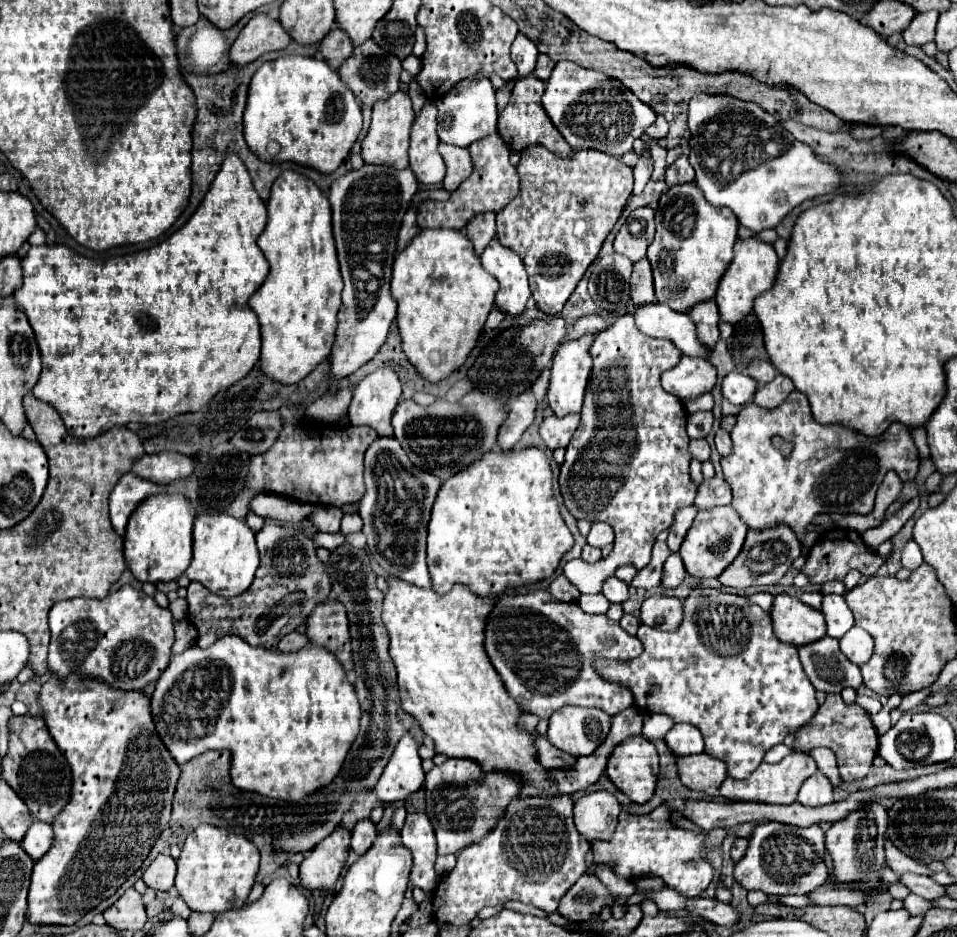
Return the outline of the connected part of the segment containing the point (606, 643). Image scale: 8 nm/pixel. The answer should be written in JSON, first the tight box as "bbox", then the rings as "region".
{"bbox":[484,591,642,719],"region":[[[548,591],[500,595],[488,615],[484,637],[490,663],[524,713],[548,719],[564,705],[582,705],[616,715],[634,705],[626,687],[604,681],[592,669],[594,653],[614,659],[634,659],[642,653],[642,643],[606,615],[590,615],[574,601],[556,601]]]}

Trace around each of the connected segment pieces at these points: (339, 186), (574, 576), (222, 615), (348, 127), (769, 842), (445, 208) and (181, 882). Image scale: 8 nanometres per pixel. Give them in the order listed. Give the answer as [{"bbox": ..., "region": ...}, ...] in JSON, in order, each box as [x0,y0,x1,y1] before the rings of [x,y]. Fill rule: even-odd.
[{"bbox":[328,163,418,383],"region":[[[364,163],[360,169],[346,171],[328,191],[334,239],[344,279],[336,345],[332,349],[334,383],[360,369],[378,353],[396,319],[396,301],[390,297],[392,261],[396,255],[398,231],[416,189],[418,181],[410,169]]]},{"bbox":[560,313,698,593],"region":[[[626,313],[596,335],[590,355],[594,359],[594,367],[586,389],[582,421],[566,447],[566,461],[560,467],[560,491],[572,517],[592,523],[608,523],[614,529],[616,539],[614,549],[606,559],[598,563],[578,563],[578,559],[570,559],[564,565],[564,577],[580,593],[600,593],[602,581],[622,565],[632,565],[638,571],[646,567],[656,535],[670,527],[676,509],[694,503],[698,487],[692,483],[688,473],[692,457],[686,449],[690,439],[686,435],[684,405],[660,385],[662,369],[674,367],[682,357],[674,343],[644,335],[640,329],[636,329],[634,315]]]},{"bbox":[188,523,330,649],"region":[[[266,523],[256,533],[260,567],[250,589],[234,599],[224,599],[210,593],[200,583],[188,585],[188,619],[198,629],[198,647],[206,649],[224,635],[238,635],[252,647],[276,649],[280,637],[294,631],[306,621],[314,605],[328,599],[330,579],[324,563],[316,557],[316,547],[302,529],[284,527],[278,523]]]},{"bbox":[244,55,360,173],"region":[[[284,55],[262,63],[250,81],[244,137],[262,161],[296,161],[320,173],[332,173],[348,157],[360,129],[360,103],[324,59]]]},{"bbox":[734,821,828,895],"region":[[[778,821],[762,823],[750,835],[750,845],[742,861],[736,863],[734,879],[744,889],[760,889],[766,895],[806,895],[828,879],[824,831],[820,825],[796,827]]]},{"bbox":[418,133,518,229],"region":[[[498,133],[490,135],[490,137],[482,137],[480,141],[474,141],[468,147],[470,155],[472,155],[472,163],[474,163],[474,171],[472,175],[462,181],[462,185],[452,191],[448,201],[424,201],[420,205],[420,215],[418,215],[418,225],[422,229],[426,227],[450,227],[450,229],[462,229],[466,227],[466,223],[482,211],[500,211],[508,205],[508,201],[512,201],[518,195],[518,173],[516,167],[510,163],[510,149],[508,145],[502,141],[502,137],[498,137]]]},{"bbox":[176,825,260,913],"region":[[[198,825],[184,841],[178,857],[176,891],[192,911],[222,913],[232,905],[244,905],[258,873],[260,853],[246,837],[214,825]]]}]

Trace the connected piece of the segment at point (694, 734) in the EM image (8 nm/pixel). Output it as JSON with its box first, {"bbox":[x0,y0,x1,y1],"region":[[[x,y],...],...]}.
{"bbox":[664,723,704,757],"region":[[[676,723],[664,737],[668,749],[676,757],[686,757],[686,755],[696,755],[704,751],[704,741],[702,735],[694,725],[688,723]]]}

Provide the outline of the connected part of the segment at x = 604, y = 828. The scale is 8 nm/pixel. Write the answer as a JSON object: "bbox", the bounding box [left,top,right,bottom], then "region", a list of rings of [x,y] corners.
{"bbox":[574,791,622,841],"region":[[[592,791],[574,803],[574,823],[588,841],[610,837],[620,811],[622,807],[612,793]]]}

